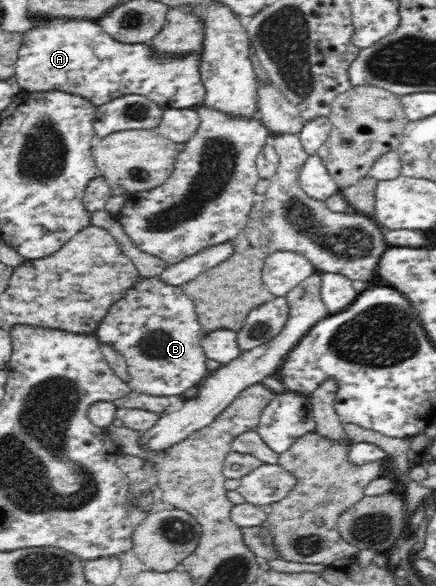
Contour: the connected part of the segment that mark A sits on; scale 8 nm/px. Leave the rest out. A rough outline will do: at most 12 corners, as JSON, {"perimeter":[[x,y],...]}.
{"perimeter":[[37,18],[20,91],[95,107],[126,95],[204,103],[200,53],[158,59],[96,20]]}

